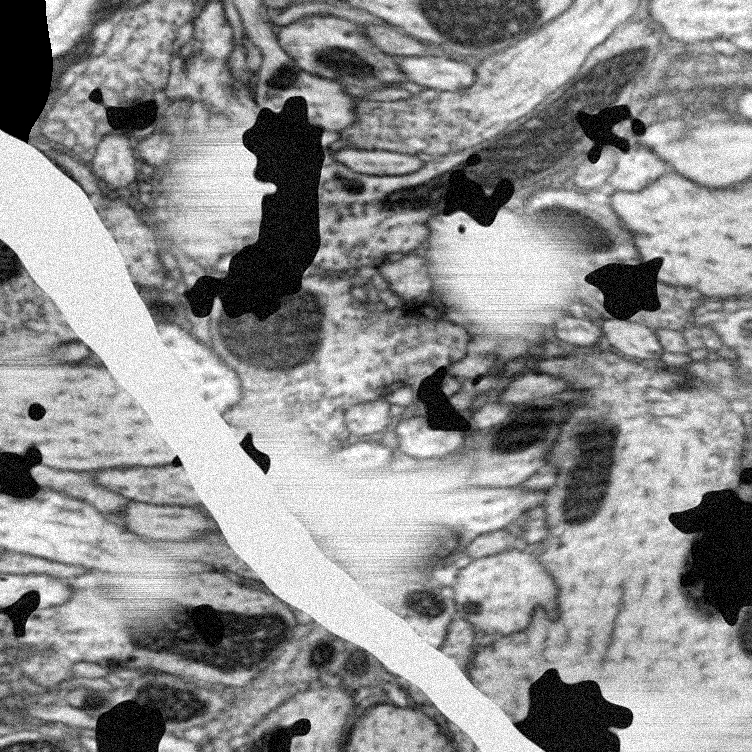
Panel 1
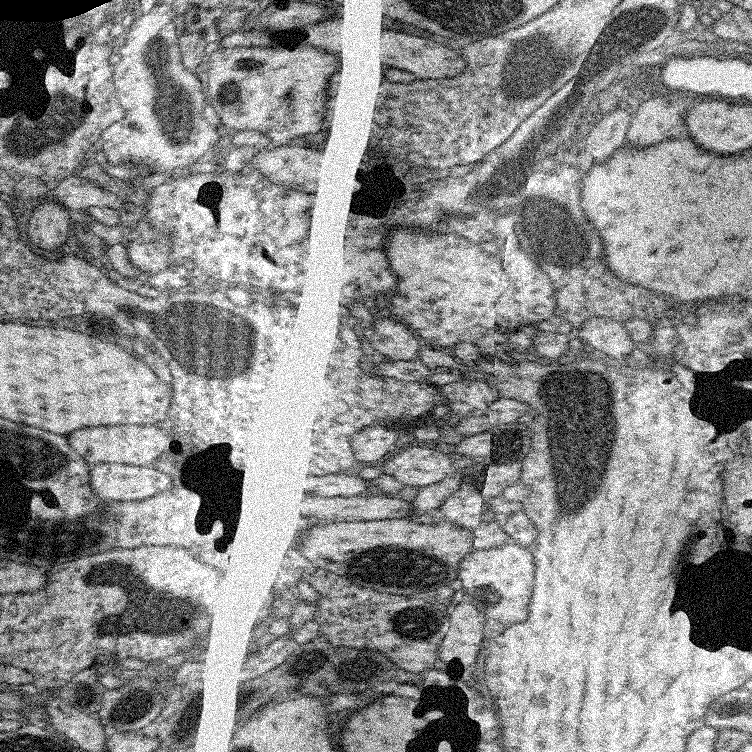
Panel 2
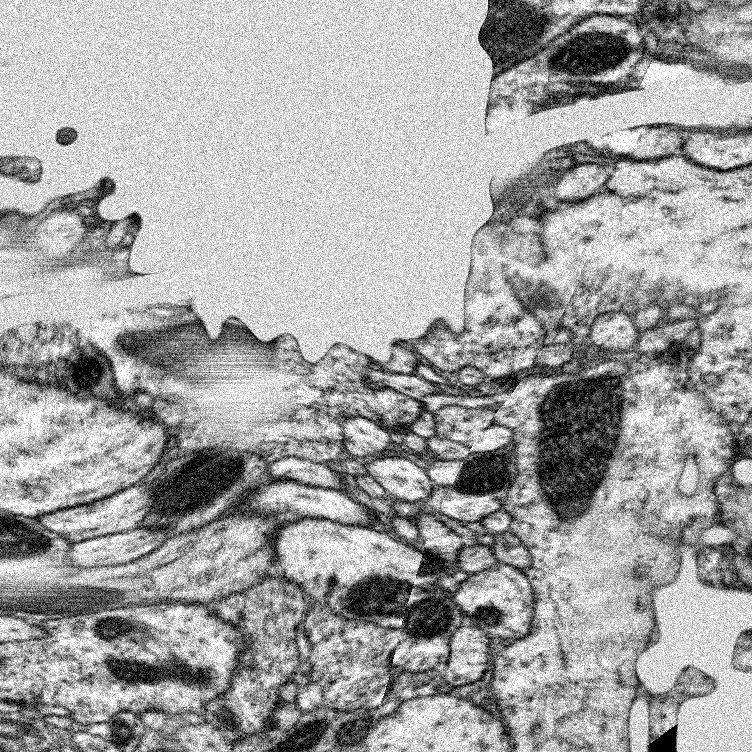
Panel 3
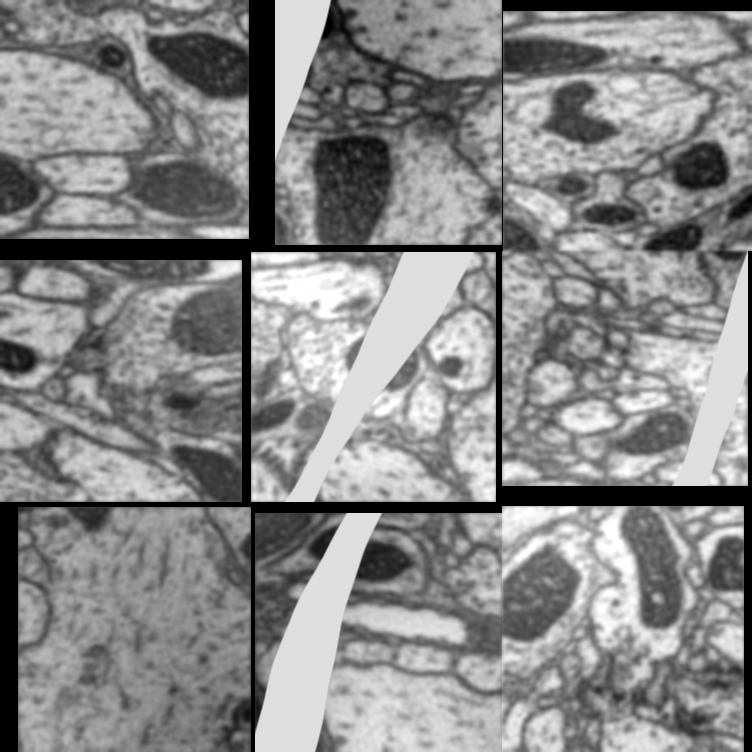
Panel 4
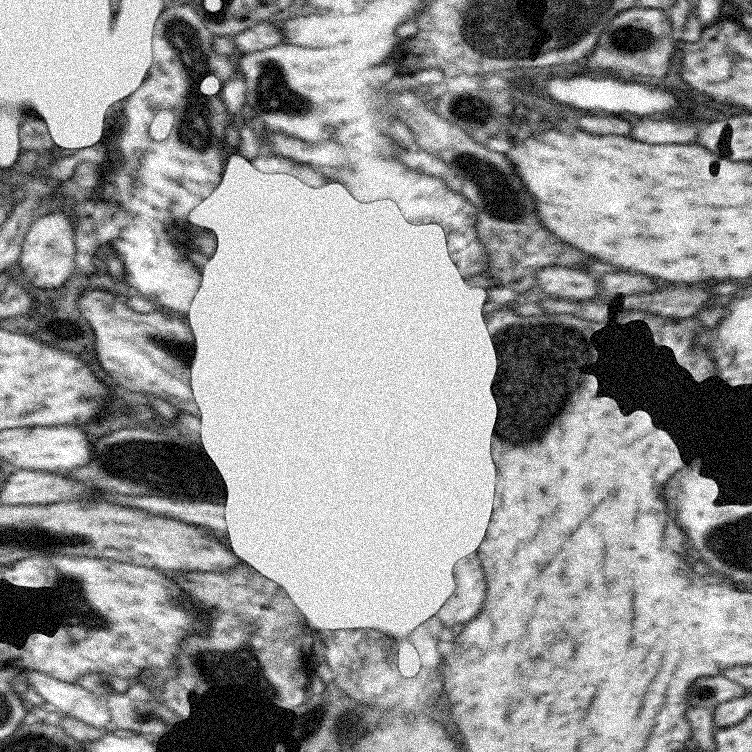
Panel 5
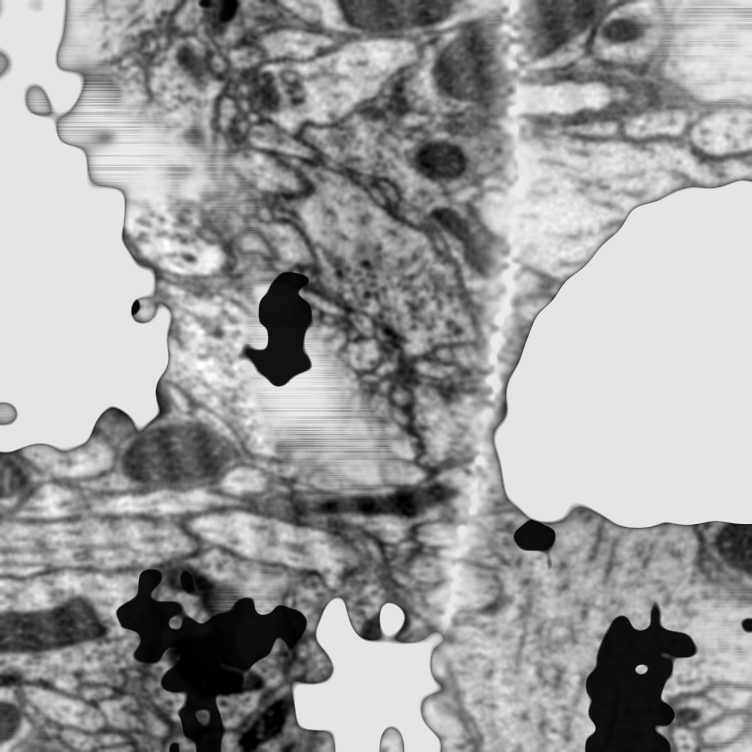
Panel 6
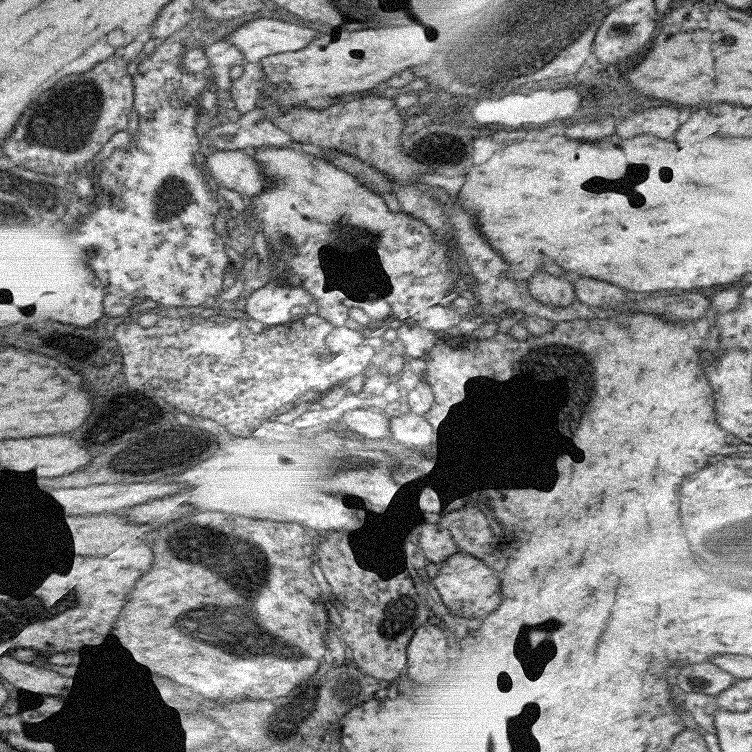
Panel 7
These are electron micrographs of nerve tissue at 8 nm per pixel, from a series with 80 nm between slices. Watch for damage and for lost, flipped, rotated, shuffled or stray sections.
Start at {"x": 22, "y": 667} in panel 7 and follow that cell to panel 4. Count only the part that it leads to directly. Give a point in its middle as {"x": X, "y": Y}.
{"x": 550, "y": 211}

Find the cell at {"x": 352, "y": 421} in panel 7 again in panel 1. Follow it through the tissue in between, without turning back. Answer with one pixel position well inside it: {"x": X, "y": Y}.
{"x": 423, "y": 437}

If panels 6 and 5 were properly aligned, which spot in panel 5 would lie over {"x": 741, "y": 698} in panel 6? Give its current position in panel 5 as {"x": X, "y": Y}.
{"x": 751, "y": 675}

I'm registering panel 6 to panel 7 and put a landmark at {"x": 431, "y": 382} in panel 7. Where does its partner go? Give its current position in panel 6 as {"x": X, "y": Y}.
{"x": 415, "y": 432}

